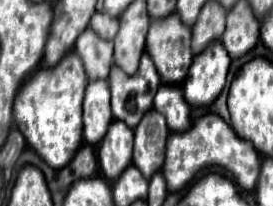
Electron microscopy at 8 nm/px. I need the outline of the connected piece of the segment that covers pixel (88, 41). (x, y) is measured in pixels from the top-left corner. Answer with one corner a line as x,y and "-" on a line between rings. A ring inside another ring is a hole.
85,29
75,43
75,53
81,57
89,81
109,77
109,71
113,65
111,41
103,41
95,31

